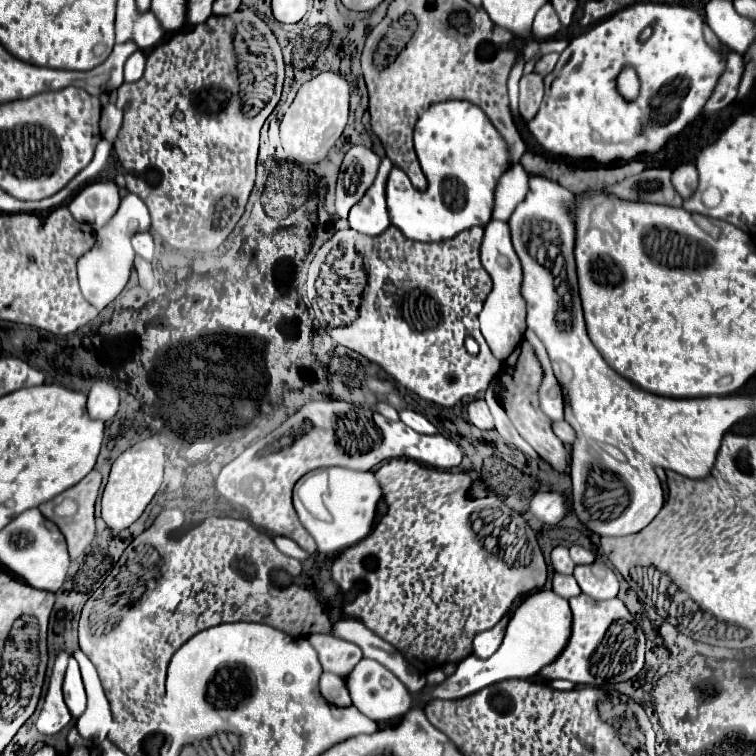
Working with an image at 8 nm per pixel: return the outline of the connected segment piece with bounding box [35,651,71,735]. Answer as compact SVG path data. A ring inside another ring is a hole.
M61 651L55 659L55 665L53 665L53 673L49 679L49 691L45 695L43 709L41 709L37 723L35 723L37 731L43 735L55 735L71 721L71 713L69 713L69 709L63 701L63 693L61 693L63 675L67 669L67 659L69 659L69 653Z

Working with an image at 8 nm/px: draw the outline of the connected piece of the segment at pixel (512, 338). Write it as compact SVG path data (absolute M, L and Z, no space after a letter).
M489 221L489 225L485 225L485 237L483 237L483 245L481 245L481 263L493 279L493 289L491 289L489 297L485 299L483 311L479 313L481 333L489 345L491 353L499 361L505 361L505 357L509 357L509 353L513 353L513 349L517 347L517 341L523 339L525 307L527 307L525 299L521 295L521 281L523 281L521 263L511 245L509 225L505 221Z

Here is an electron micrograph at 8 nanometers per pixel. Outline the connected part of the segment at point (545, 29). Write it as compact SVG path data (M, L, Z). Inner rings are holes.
M545 3L537 15L535 15L535 21L533 21L533 35L543 41L547 37L551 37L551 33L557 33L561 27L561 21L553 9L551 3Z

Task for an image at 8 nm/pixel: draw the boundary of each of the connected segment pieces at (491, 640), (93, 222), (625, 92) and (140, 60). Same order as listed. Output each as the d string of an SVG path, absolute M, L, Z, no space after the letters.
M503 617L493 629L485 631L485 633L479 633L475 639L473 639L473 655L477 655L479 659L487 659L491 657L501 641L503 641L503 635L505 635L505 627L507 627L507 617Z
M99 181L83 187L69 203L69 211L81 223L89 223L95 231L105 225L119 209L119 189L113 181Z
M623 69L619 79L617 79L617 89L625 99L633 99L637 97L637 89L639 89L639 81L633 69Z
M137 50L125 61L125 81L139 81L143 77L146 59L143 51Z

